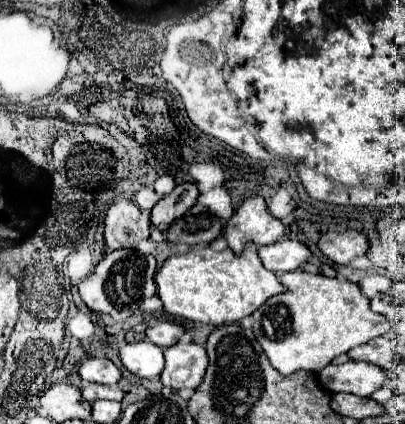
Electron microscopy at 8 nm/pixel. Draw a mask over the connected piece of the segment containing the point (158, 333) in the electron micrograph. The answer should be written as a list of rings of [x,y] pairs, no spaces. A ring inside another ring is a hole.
[[[156,322],[154,326],[150,326],[146,330],[146,338],[150,342],[154,342],[156,346],[160,348],[168,348],[172,344],[176,344],[180,340],[180,336],[184,334],[184,328],[180,324],[174,324],[174,322]]]

